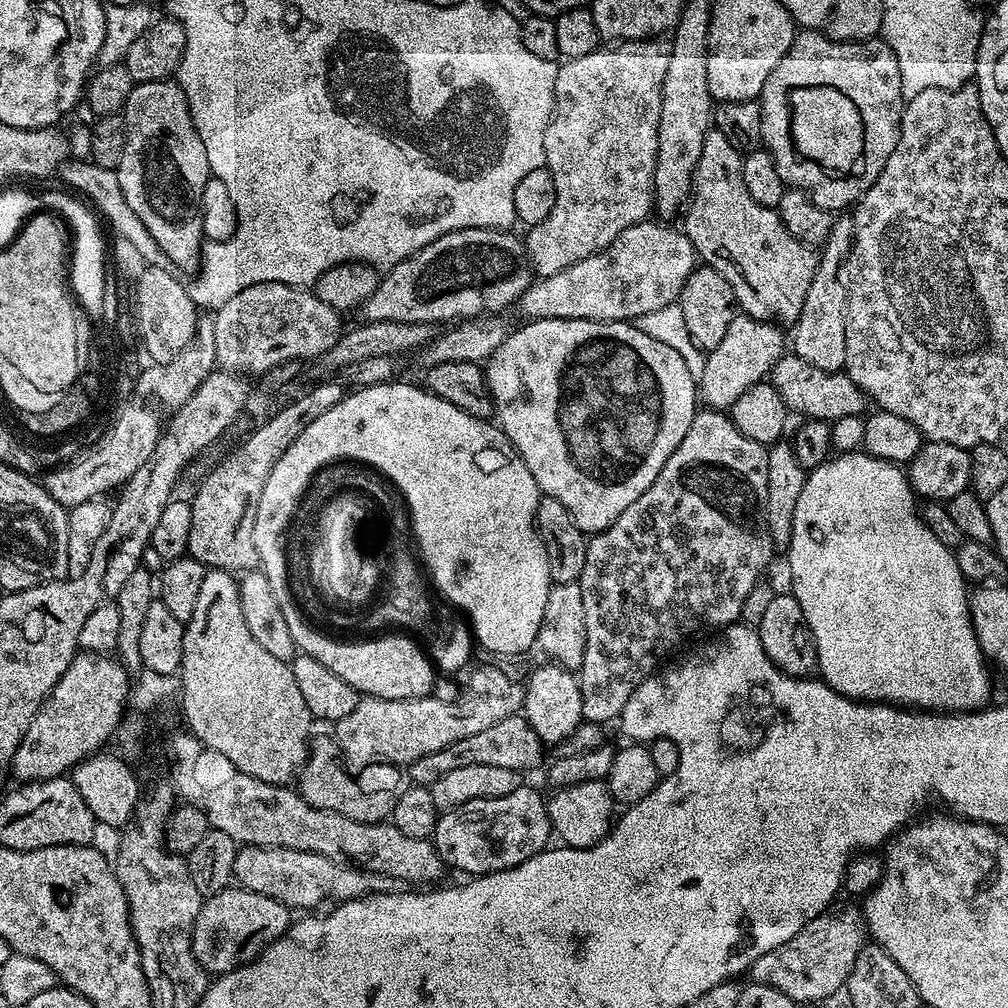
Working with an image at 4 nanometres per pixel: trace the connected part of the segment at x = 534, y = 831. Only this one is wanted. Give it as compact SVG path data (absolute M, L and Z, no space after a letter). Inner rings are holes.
M522 786L502 798L466 802L466 806L439 813L430 839L449 869L469 872L467 875L475 878L517 868L549 847L548 836L552 835L552 820L548 817L545 797Z

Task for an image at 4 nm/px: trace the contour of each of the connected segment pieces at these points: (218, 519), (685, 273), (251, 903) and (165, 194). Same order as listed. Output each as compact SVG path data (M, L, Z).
M324 379L328 380L314 385L285 408L278 409L265 424L258 425L221 464L213 468L212 473L201 482L196 497L191 497L188 555L202 562L205 569L222 568L225 572L243 574L253 571L260 564L254 538L256 507L258 498L262 498L266 478L270 478L270 470L274 470L274 462L286 454L290 442L294 442L294 438L298 438L298 434L302 434L302 430L310 426L314 418L326 414L326 410L342 402L346 394L345 385L339 379Z
M649 218L622 230L608 248L594 253L590 258L582 258L582 262L574 262L566 270L558 270L558 274L541 276L533 279L532 285L526 289L518 301L518 309L528 320L623 320L634 322L640 316L650 314L654 310L662 310L668 304L679 301L680 291L690 278L690 274L698 266L698 257L690 238L679 227L671 228L671 223L657 222Z
M239 886L223 888L218 894L207 897L198 910L198 918L192 927L194 958L209 974L233 972L241 964L249 964L250 961L255 960L278 937L285 935L293 923L293 913L282 902Z
M172 78L136 84L122 115L126 126L126 150L122 150L122 162L114 170L115 187L122 192L122 198L126 198L126 206L142 218L142 226L150 230L150 238L154 238L163 259L168 259L167 263L173 269L181 268L176 269L181 273L195 273L201 267L202 249L206 243L202 224L202 190L212 171L210 162L206 160L206 146L202 146L202 138L198 138L198 130L192 121L186 94Z

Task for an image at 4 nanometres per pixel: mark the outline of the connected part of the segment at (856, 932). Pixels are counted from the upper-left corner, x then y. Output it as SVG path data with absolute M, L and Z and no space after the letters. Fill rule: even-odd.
M861 905L833 906L818 914L818 918L806 922L806 926L802 926L790 942L782 942L782 946L754 961L750 969L751 983L782 990L782 994L786 994L786 998L790 998L796 1006L824 1000L847 985L854 958L858 958L865 943L866 925Z

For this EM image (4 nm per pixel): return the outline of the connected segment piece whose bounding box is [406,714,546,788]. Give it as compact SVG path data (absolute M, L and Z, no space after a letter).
M523 715L507 716L502 722L494 722L487 730L478 734L470 734L470 738L462 738L462 742L454 742L454 746L446 746L442 750L434 750L434 754L422 754L414 763L407 765L406 775L413 785L431 788L442 774L450 770L459 770L462 766L506 766L506 770L518 770L527 773L544 756L546 745L538 738L538 734L524 719Z

